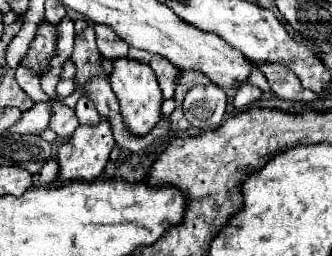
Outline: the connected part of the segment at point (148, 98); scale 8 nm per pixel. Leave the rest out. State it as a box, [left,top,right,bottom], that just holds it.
[109,56,163,136]

